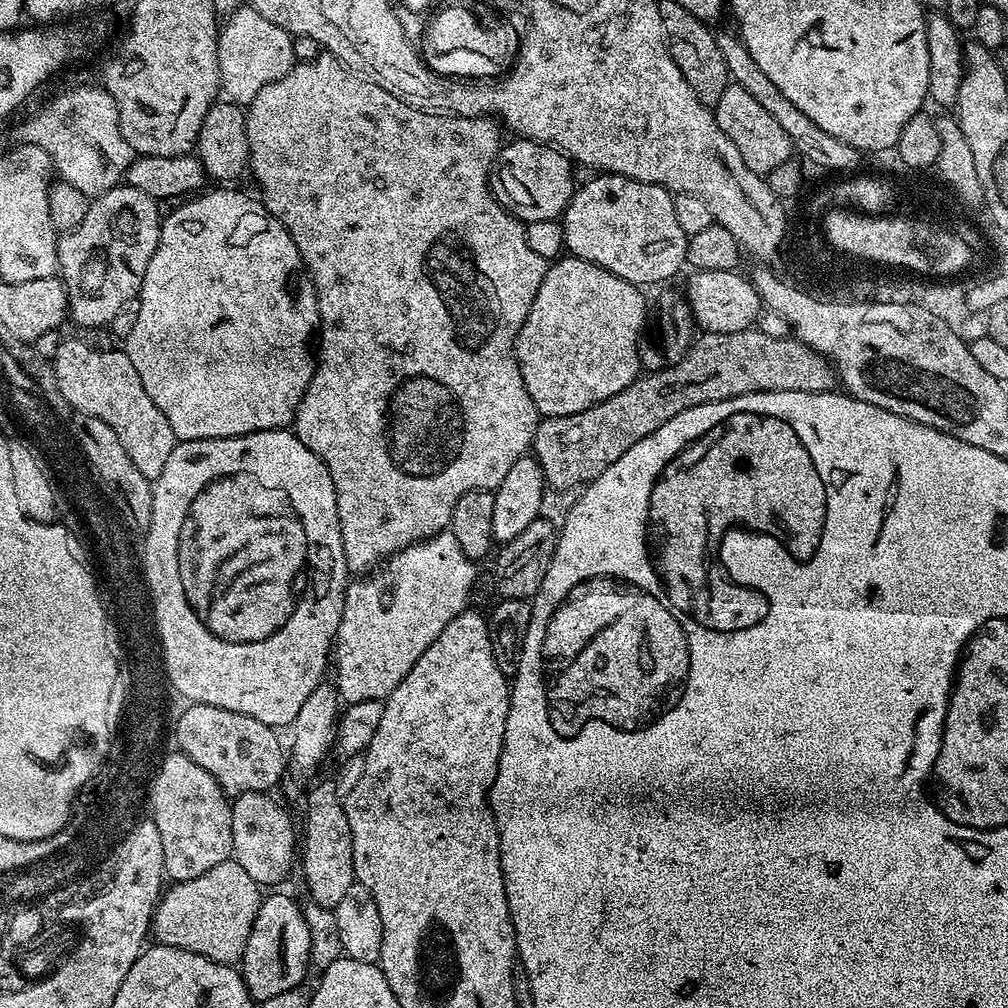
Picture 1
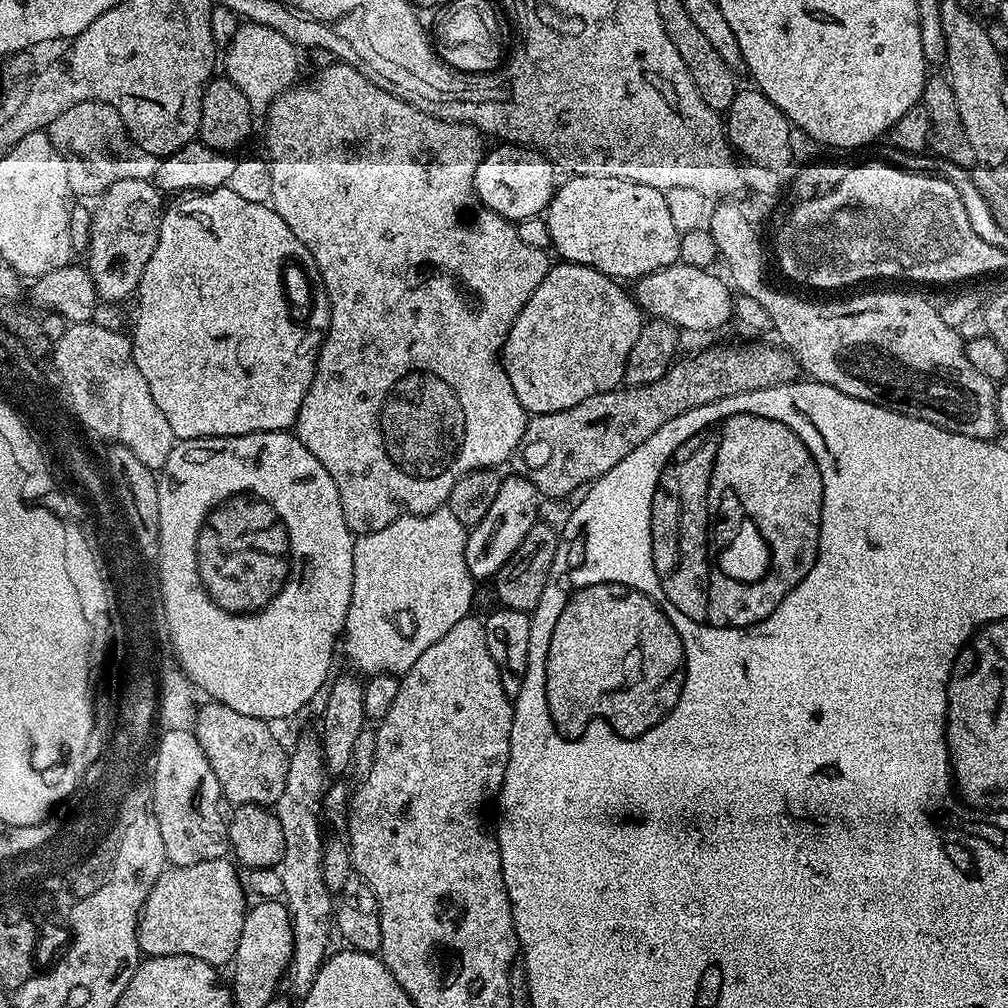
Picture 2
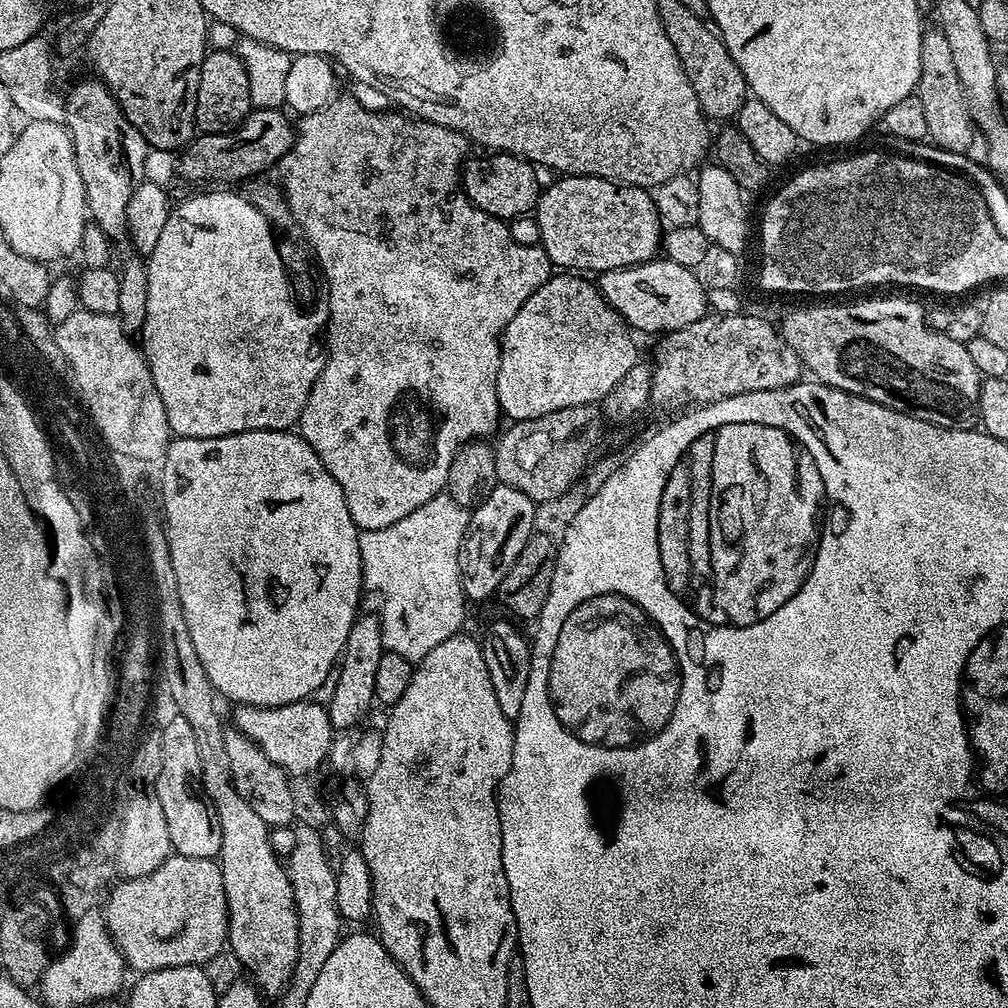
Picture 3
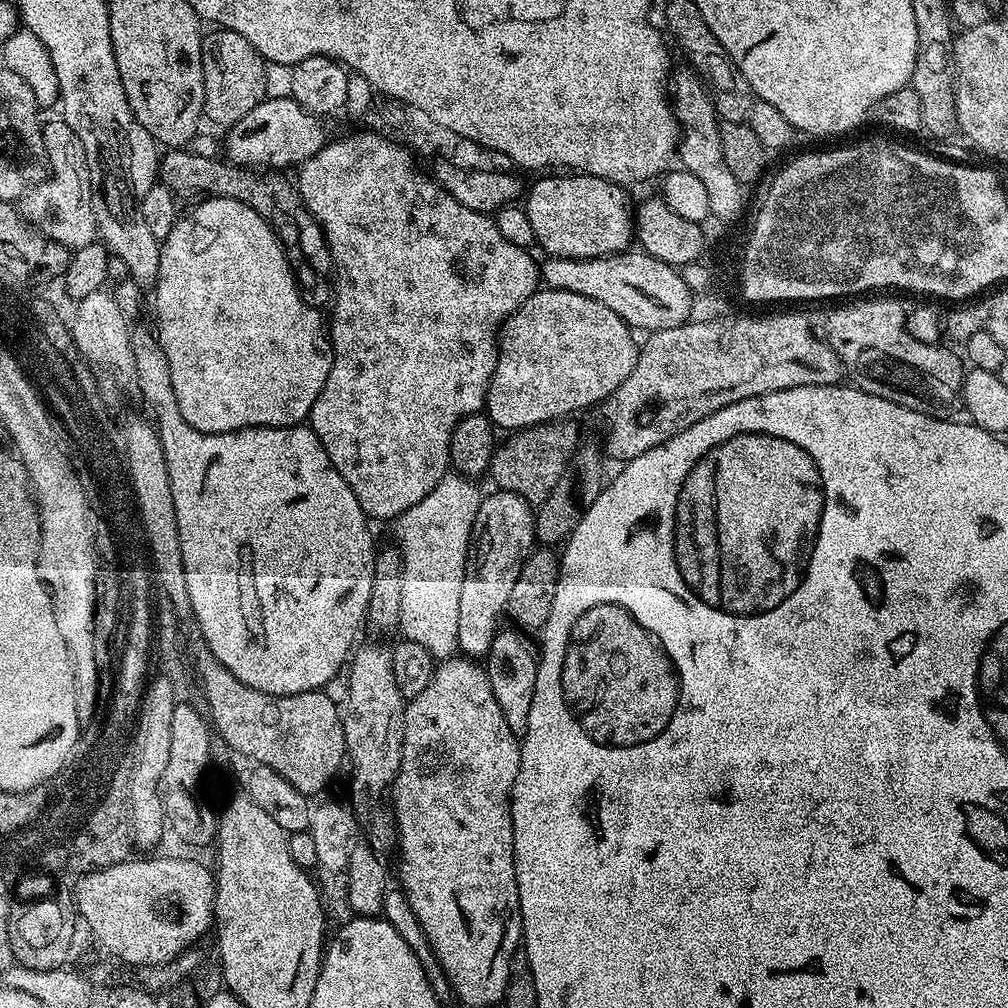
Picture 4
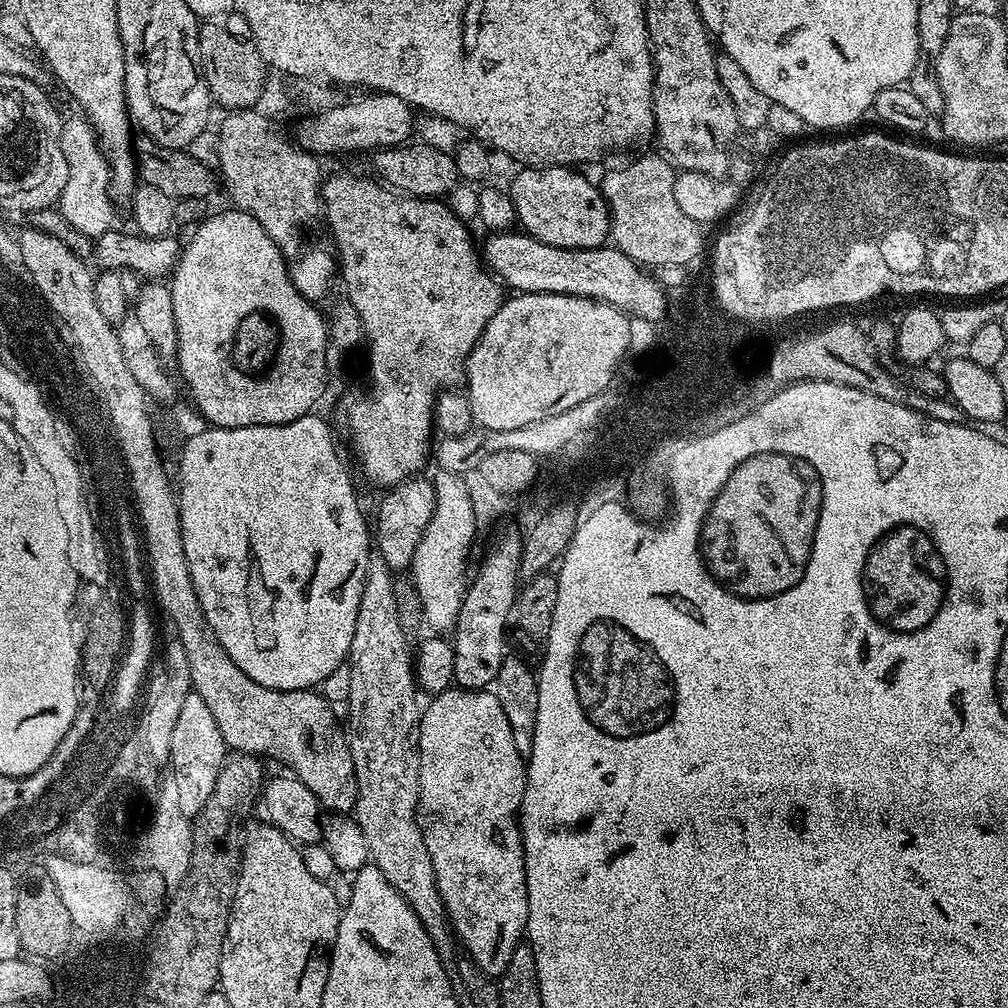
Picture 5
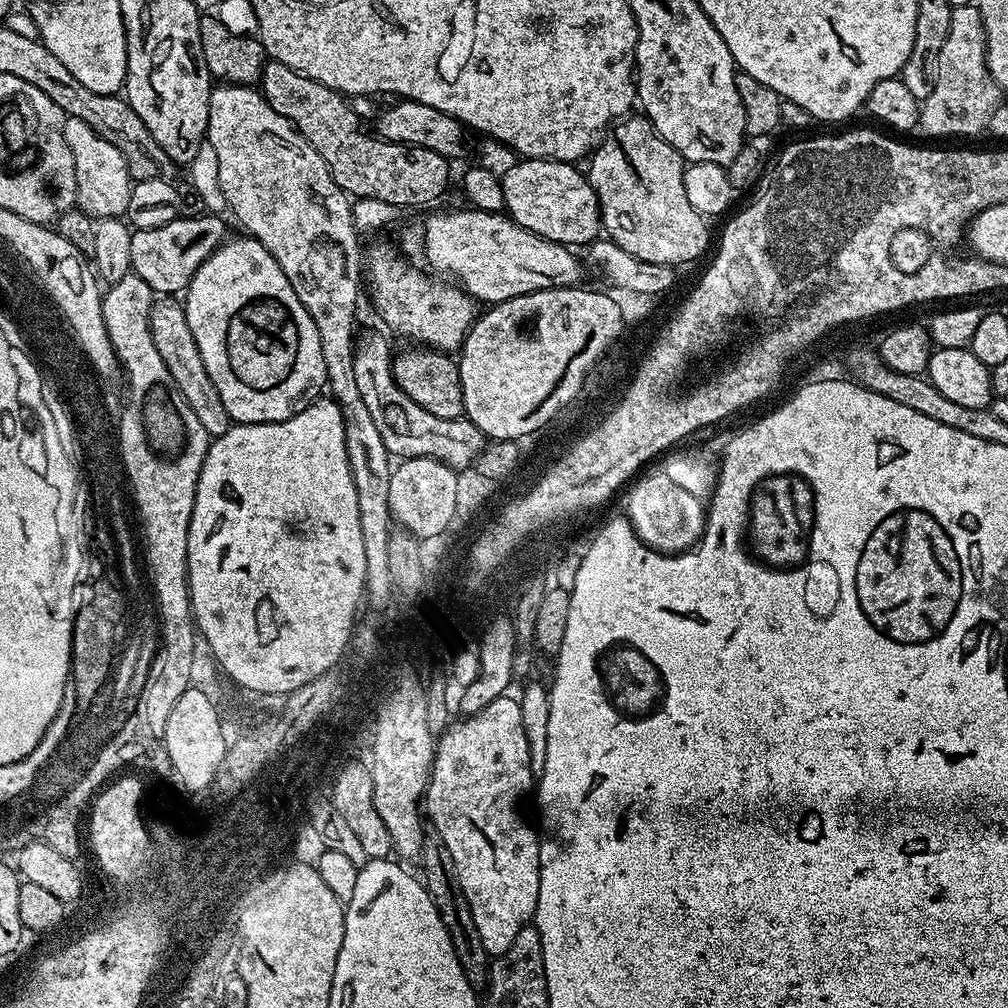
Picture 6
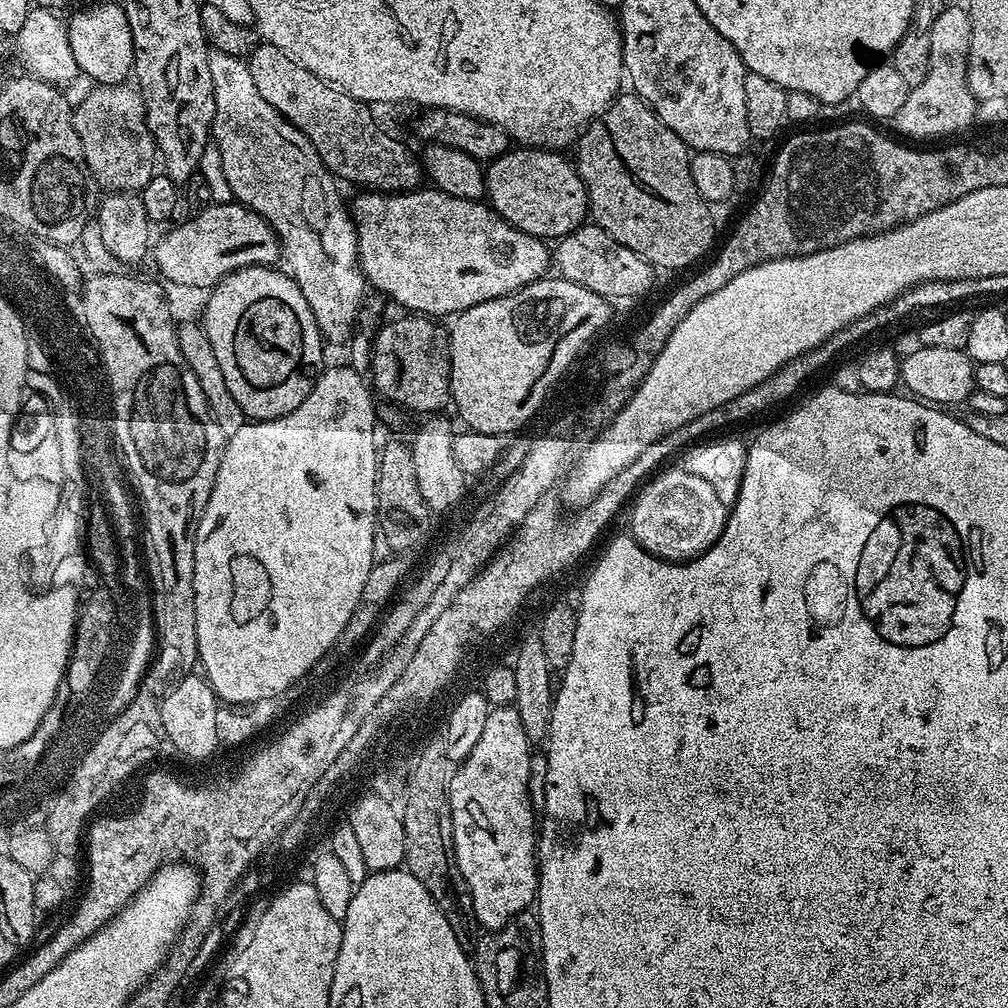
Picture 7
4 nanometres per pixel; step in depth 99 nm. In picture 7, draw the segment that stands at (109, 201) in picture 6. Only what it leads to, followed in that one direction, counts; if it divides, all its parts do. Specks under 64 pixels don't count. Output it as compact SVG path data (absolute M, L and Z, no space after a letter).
M131 83L102 84L93 87L93 92L84 96L84 101L75 105L72 113L74 130L84 147L84 157L88 163L91 179L112 192L139 193L150 182L158 168L158 149L152 131L148 129L148 112L144 109L144 99L139 87Z

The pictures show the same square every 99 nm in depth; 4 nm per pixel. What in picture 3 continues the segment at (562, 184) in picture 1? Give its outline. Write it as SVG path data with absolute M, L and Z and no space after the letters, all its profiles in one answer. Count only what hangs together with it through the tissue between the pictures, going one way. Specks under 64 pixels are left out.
M488 154L485 156L488 156L485 160L469 159L462 168L462 187L472 205L478 210L482 210L491 216L497 216L498 219L505 222L513 220L516 216L529 215L535 209L537 199L542 191L542 184L536 181L537 169L518 156L507 154Z

